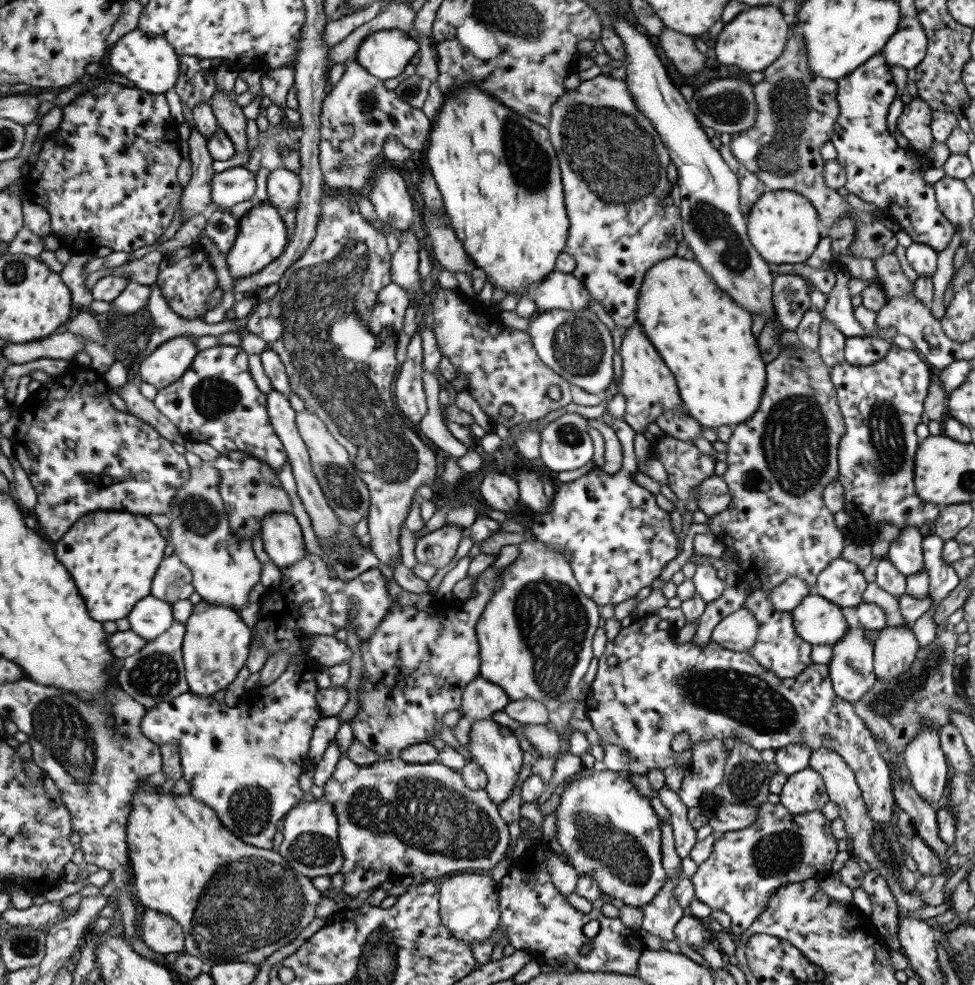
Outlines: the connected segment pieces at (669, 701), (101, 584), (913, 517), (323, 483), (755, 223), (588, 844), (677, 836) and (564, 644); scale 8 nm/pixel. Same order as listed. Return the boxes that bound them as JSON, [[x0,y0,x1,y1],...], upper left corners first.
[[584,614,894,828],[55,512,166,622],[830,344,940,541],[294,409,369,525],[745,190,821,266],[554,768,667,908],[658,784,696,859],[475,531,599,712]]

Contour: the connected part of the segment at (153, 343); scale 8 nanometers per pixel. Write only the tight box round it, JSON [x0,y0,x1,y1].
[140,284,243,360]

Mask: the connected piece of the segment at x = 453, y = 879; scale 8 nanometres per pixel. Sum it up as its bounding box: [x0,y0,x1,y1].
[437,872,500,942]

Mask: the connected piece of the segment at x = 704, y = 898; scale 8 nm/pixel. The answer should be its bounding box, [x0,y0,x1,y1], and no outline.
[691,802,837,935]

